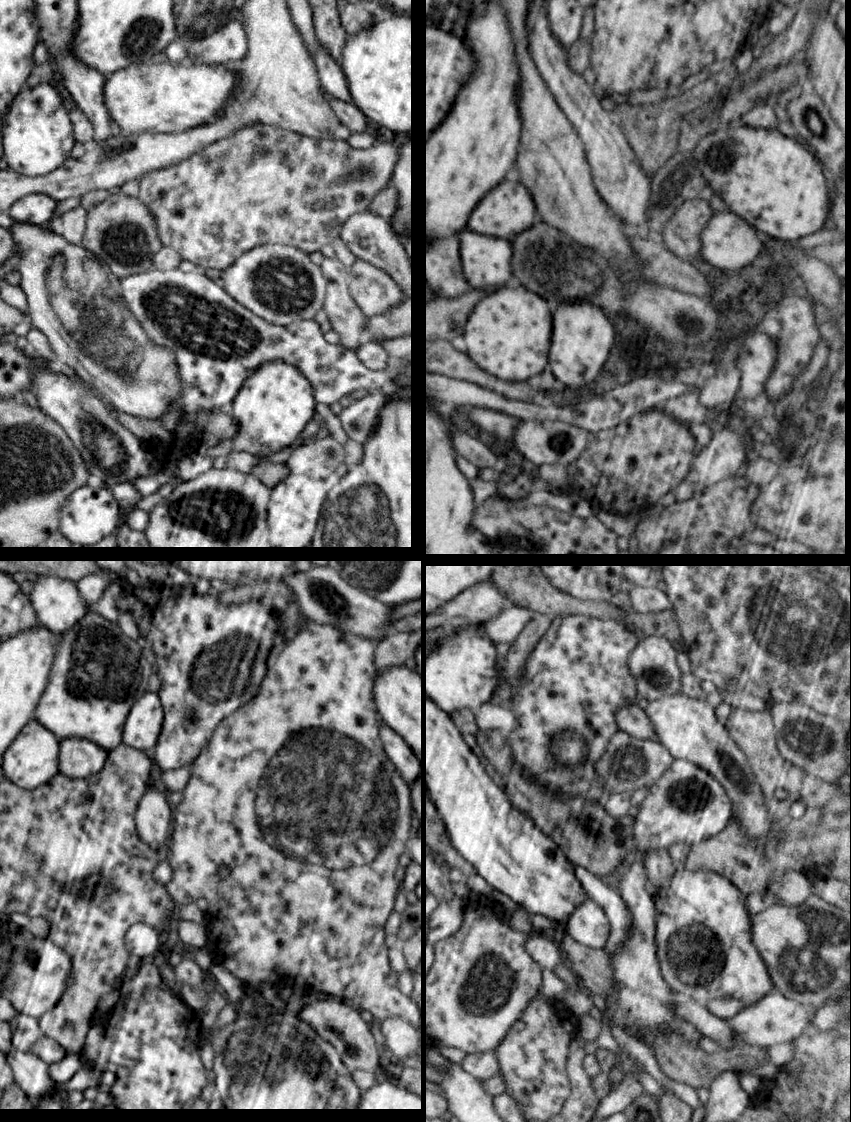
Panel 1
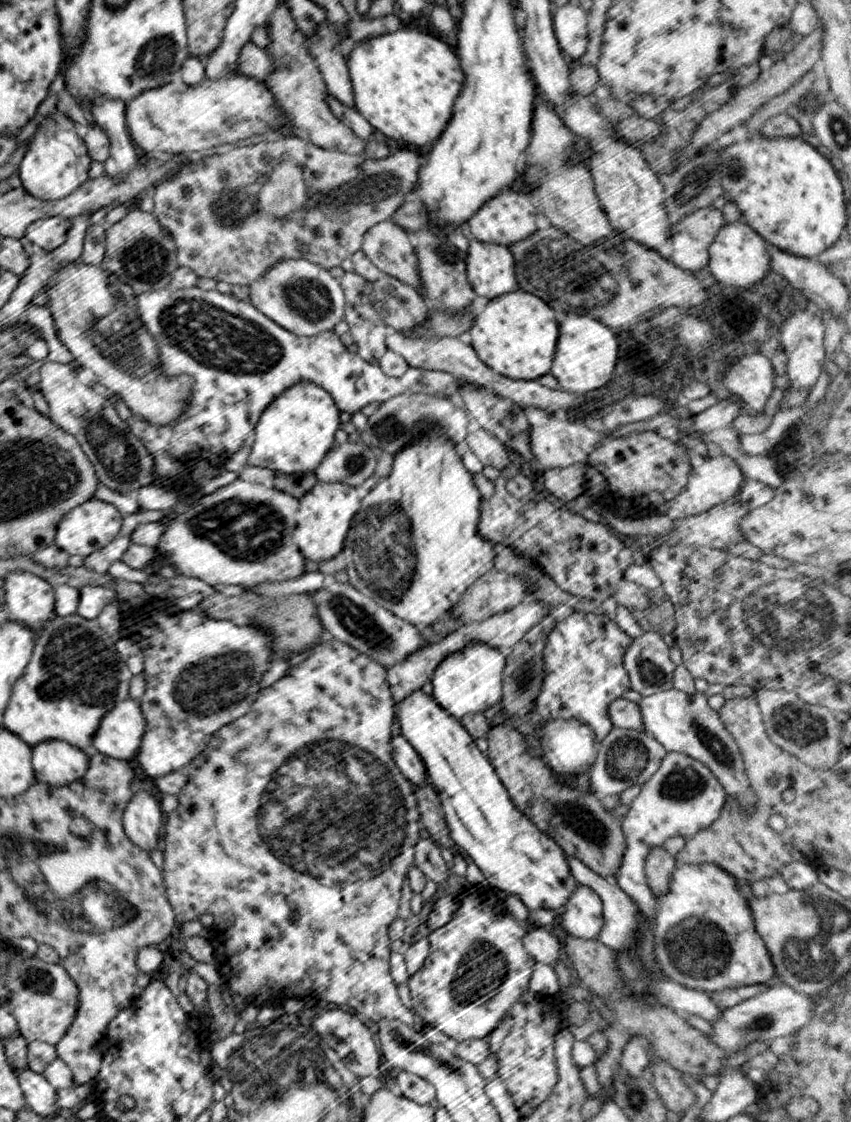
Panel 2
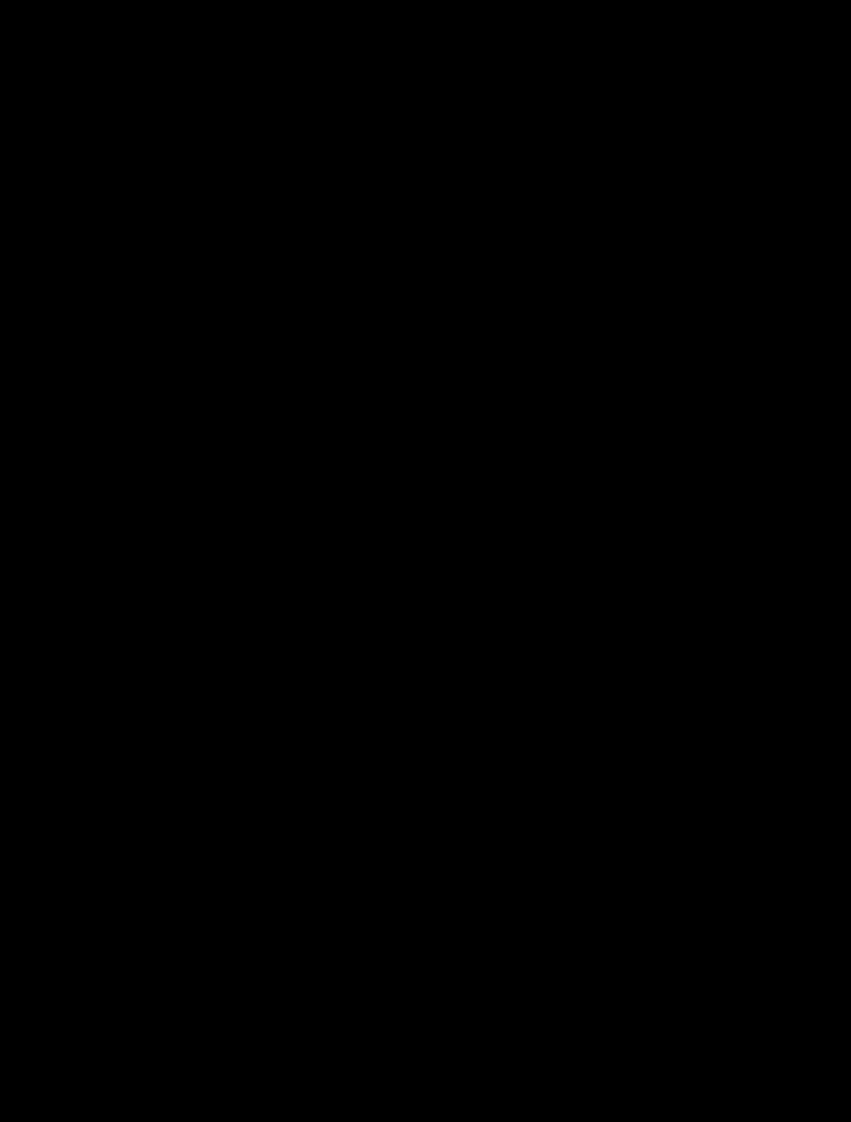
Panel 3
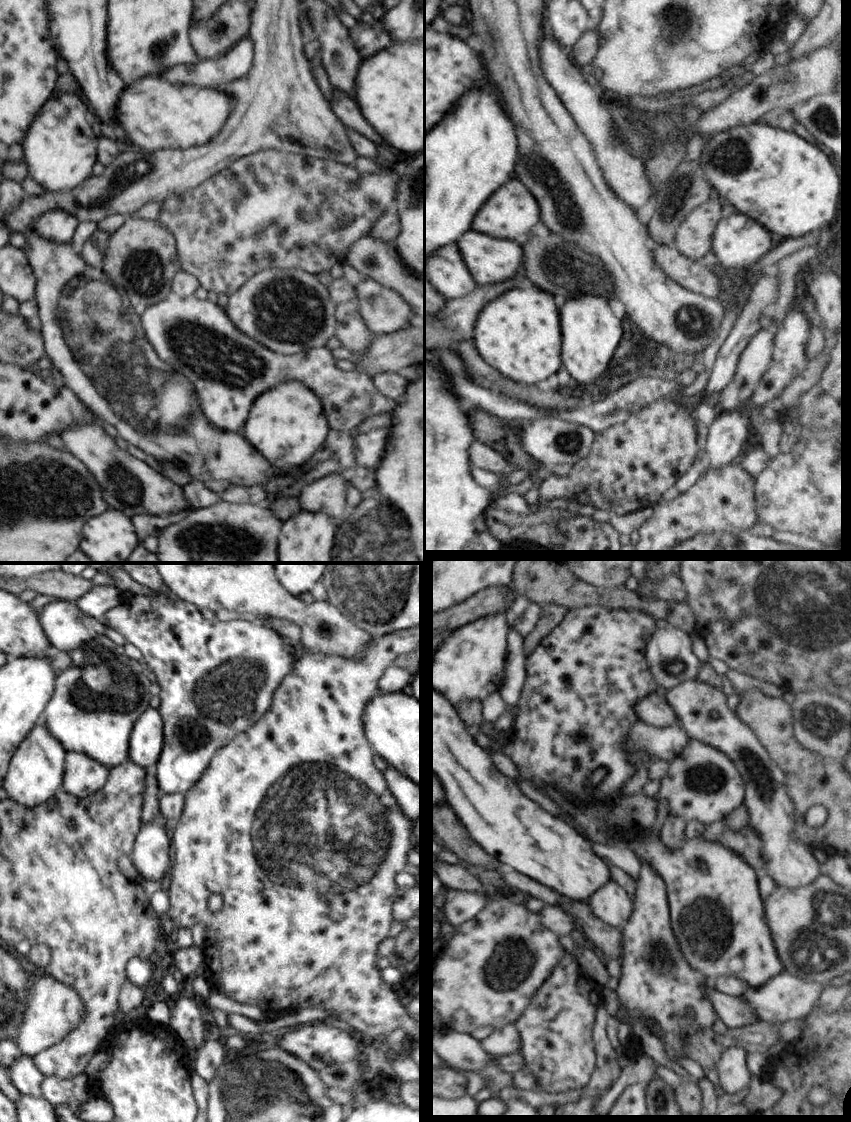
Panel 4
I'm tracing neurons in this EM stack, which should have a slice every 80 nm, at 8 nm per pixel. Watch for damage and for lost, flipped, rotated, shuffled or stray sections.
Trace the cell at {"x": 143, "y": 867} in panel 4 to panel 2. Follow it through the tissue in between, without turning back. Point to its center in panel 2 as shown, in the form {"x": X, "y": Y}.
{"x": 144, "y": 815}

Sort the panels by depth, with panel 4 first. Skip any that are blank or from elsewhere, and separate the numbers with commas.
4, 1, 2

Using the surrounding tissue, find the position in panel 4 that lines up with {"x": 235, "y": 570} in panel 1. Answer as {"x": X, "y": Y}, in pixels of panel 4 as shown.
{"x": 234, "y": 599}

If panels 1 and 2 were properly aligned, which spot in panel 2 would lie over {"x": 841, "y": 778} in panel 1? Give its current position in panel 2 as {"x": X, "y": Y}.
{"x": 832, "y": 765}

